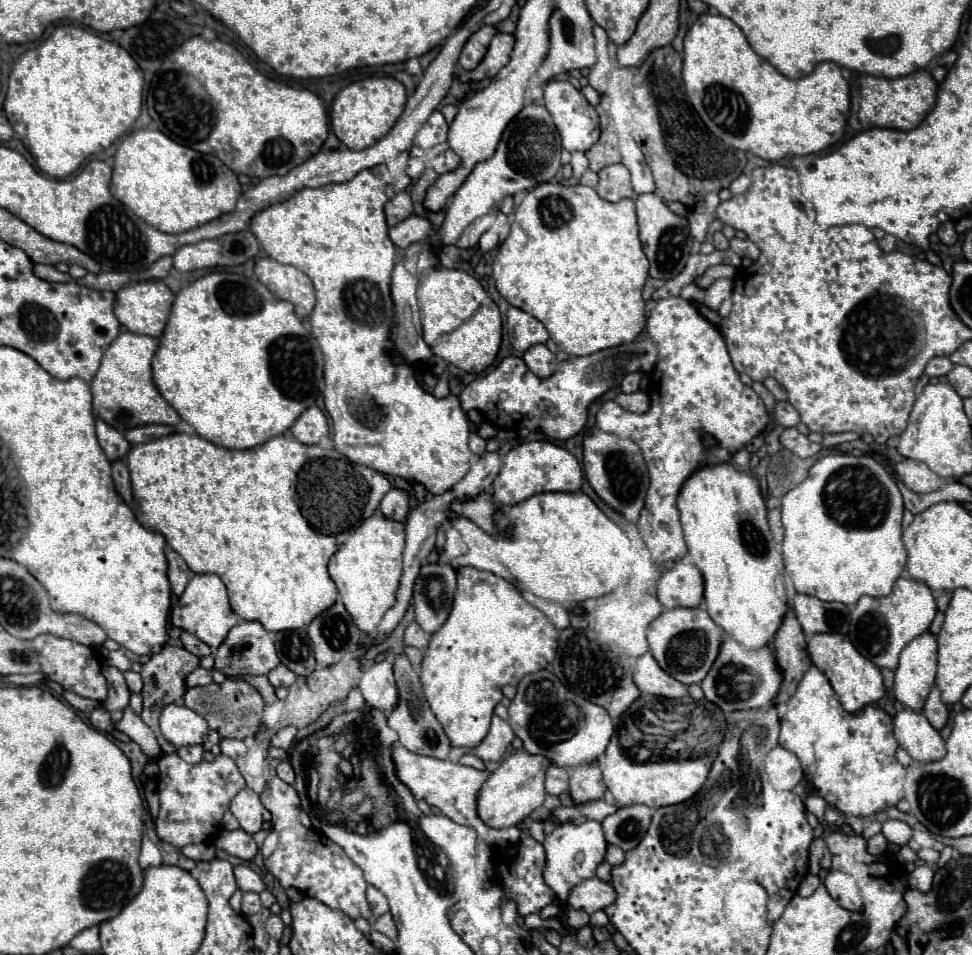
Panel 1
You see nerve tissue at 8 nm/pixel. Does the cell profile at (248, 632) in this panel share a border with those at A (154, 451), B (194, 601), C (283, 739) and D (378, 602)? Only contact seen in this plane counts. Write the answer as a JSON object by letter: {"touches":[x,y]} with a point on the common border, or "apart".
{"A":{"touches":[258,622]},"B":{"touches":[226,636]},"C":"apart","D":"apart"}

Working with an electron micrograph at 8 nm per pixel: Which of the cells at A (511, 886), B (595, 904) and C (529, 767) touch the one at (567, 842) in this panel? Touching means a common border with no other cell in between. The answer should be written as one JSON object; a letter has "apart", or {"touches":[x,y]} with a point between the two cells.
{"A":{"touches":[542,874]},"B":{"touches":[577,884]},"C":"apart"}

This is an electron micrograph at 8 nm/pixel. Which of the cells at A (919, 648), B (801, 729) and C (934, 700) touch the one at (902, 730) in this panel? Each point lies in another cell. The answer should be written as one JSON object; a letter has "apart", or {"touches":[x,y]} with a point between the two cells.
{"A":{"touches":[913,710]},"B":{"touches":[893,733]},"C":{"touches":[930,722]}}

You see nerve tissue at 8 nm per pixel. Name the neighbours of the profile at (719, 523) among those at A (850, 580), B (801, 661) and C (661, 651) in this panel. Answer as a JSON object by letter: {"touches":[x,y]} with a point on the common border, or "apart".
{"A":{"touches":[783,568]},"B":{"touches":[780,623]},"C":{"touches":[719,627]}}

